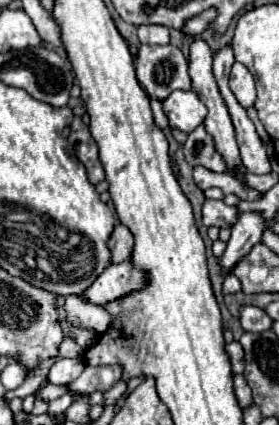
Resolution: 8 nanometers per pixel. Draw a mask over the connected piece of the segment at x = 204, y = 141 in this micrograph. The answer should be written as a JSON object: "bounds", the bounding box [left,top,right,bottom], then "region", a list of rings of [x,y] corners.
{"bounds":[182,125,228,173],"region":[[[204,125],[196,127],[196,129],[188,135],[188,139],[186,139],[186,143],[182,145],[182,149],[184,149],[186,161],[188,161],[190,165],[202,165],[202,167],[206,167],[206,169],[210,169],[210,171],[216,171],[216,173],[226,173],[226,171],[228,171],[226,165],[224,165],[224,161],[222,161],[222,157],[216,153],[214,141],[212,141],[212,137],[206,133]]]}

